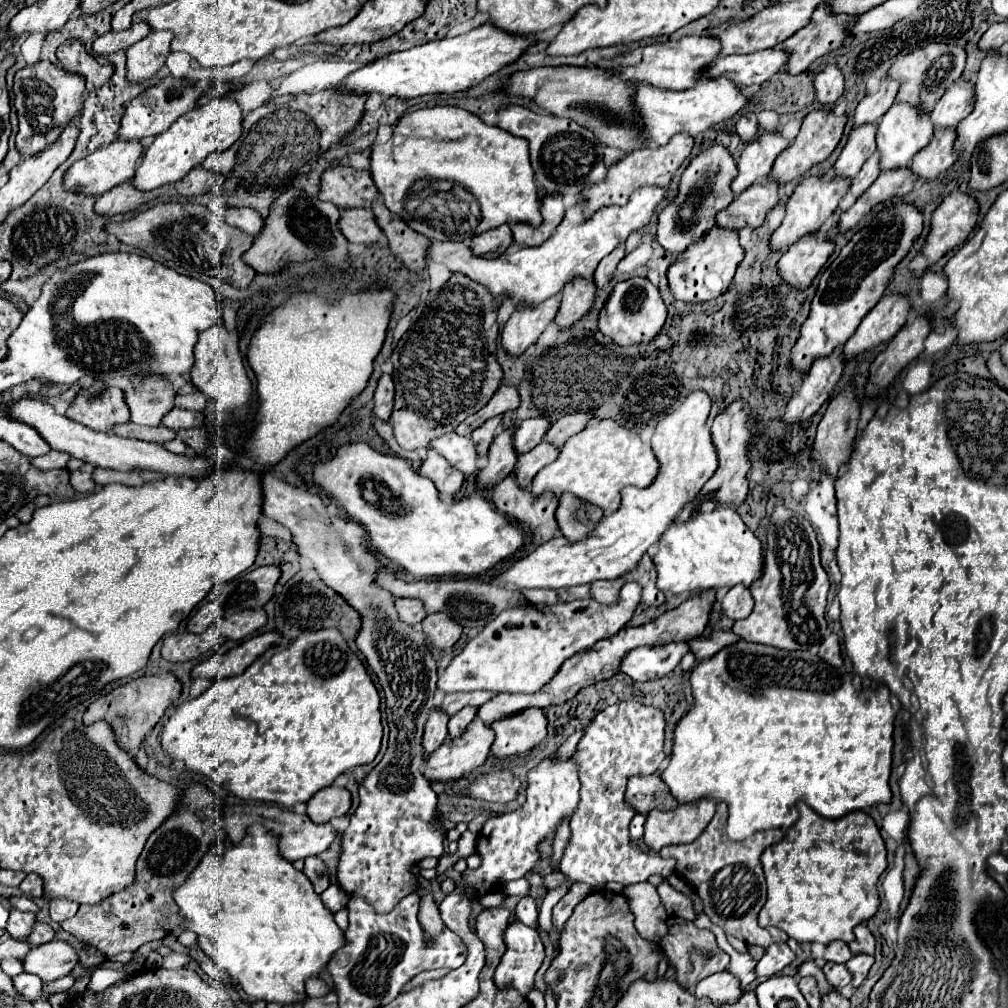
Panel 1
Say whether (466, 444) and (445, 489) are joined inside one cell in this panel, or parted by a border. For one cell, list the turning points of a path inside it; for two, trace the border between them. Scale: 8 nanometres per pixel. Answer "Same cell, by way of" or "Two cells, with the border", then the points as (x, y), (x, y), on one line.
Two cells, with the border (429, 448), (438, 451), (442, 457), (448, 460), (452, 467), (461, 471), (465, 476)

